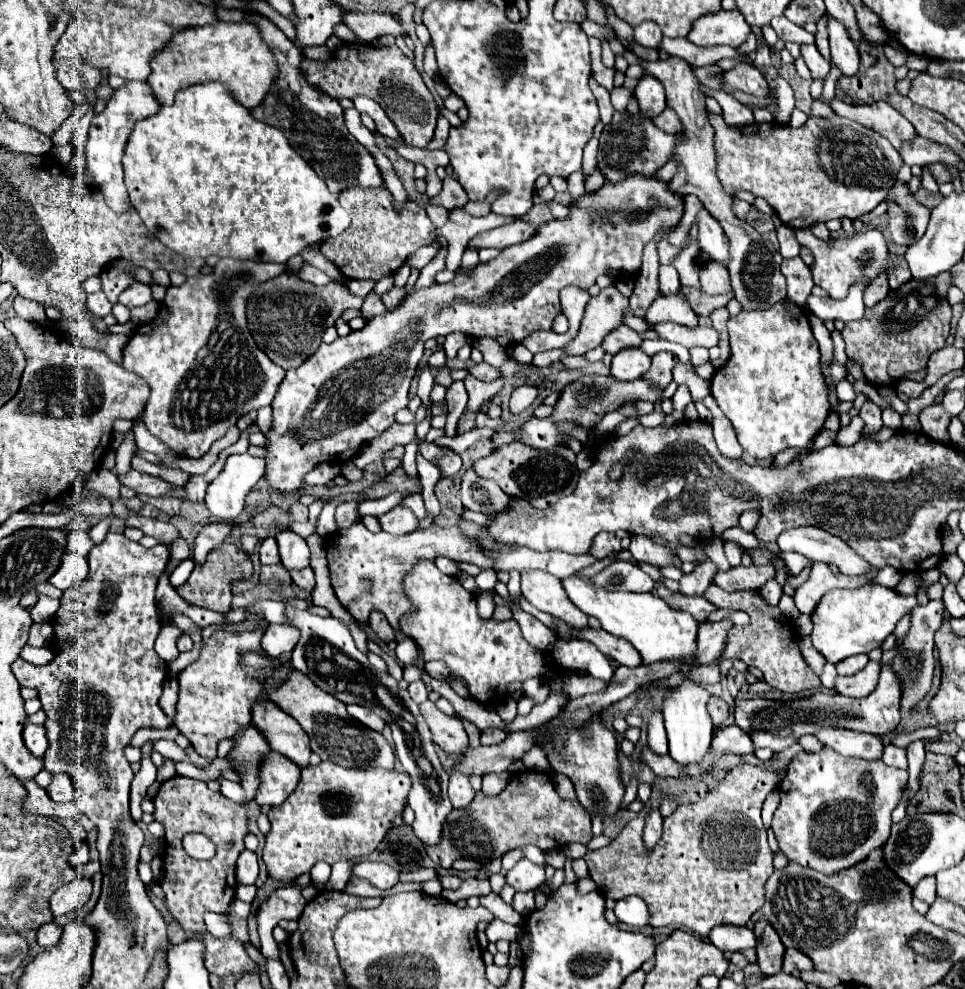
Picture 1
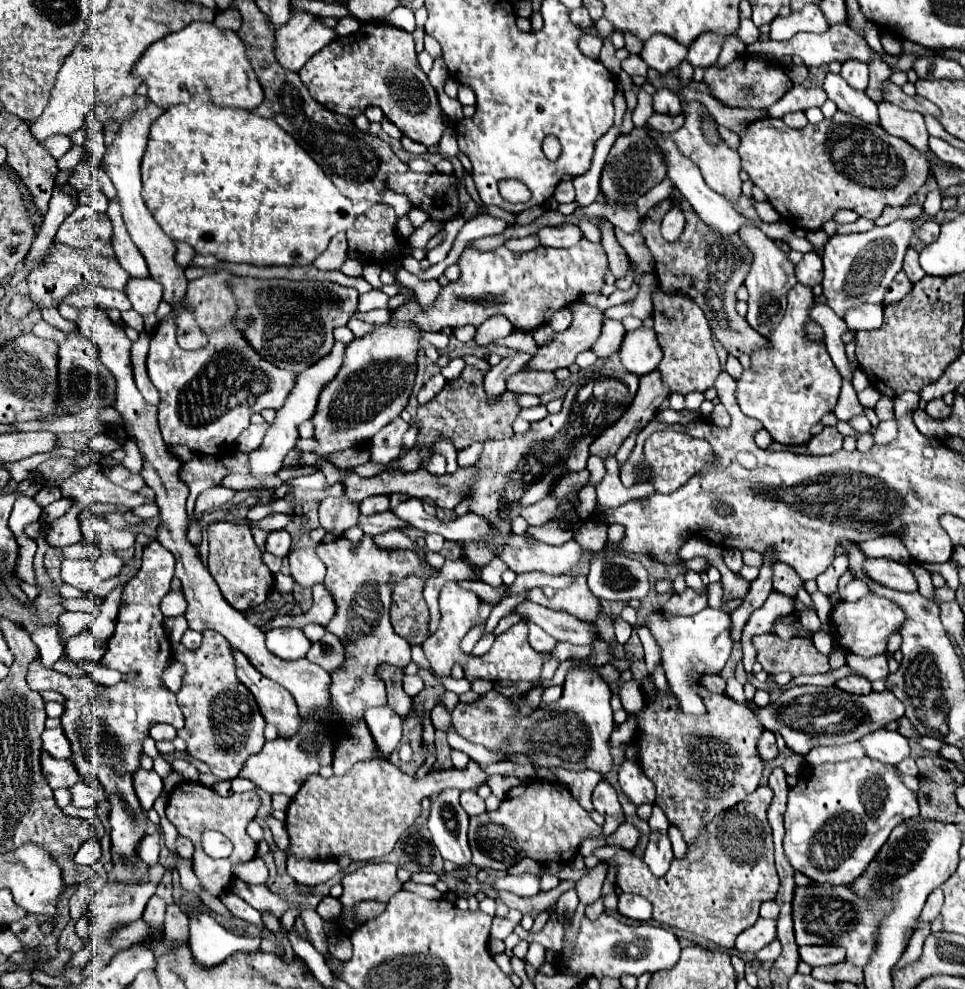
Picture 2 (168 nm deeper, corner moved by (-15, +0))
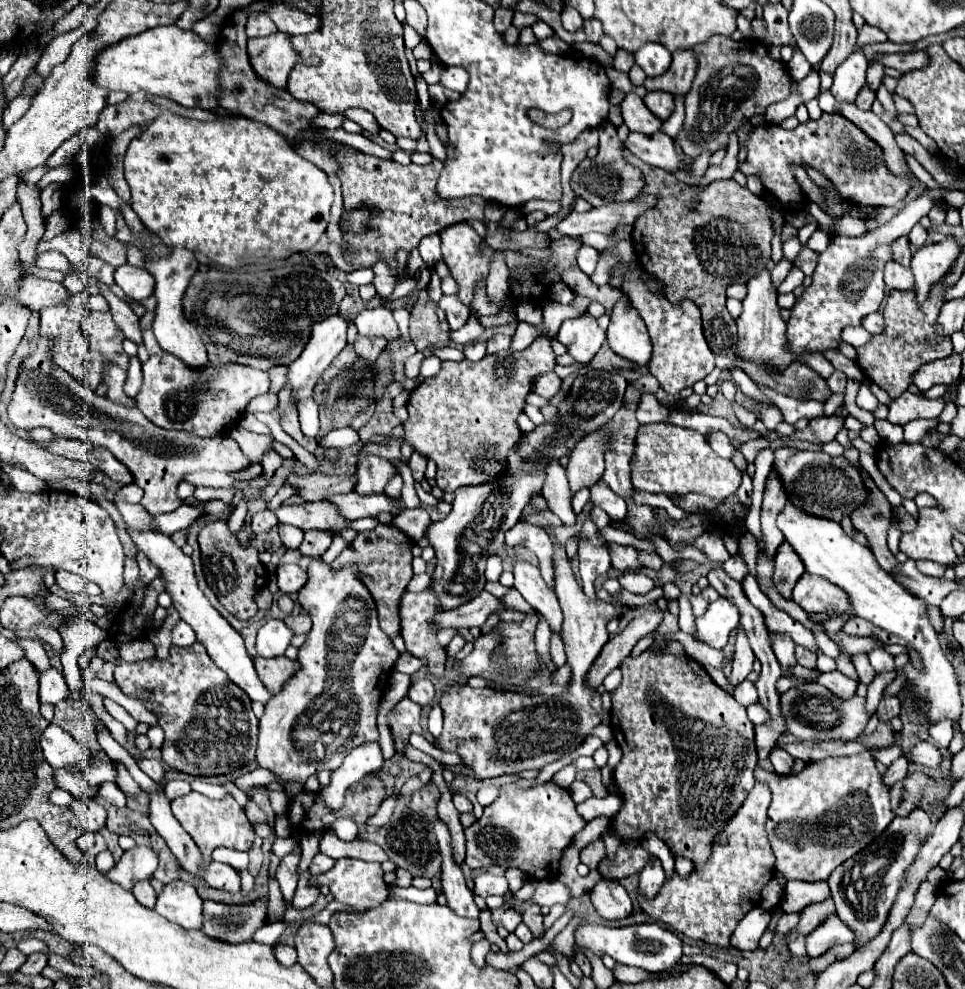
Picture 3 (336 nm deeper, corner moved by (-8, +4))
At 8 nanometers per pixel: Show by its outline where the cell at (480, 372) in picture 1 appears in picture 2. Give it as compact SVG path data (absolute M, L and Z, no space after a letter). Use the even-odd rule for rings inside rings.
M521 369L507 377L507 389L513 393L531 393L531 395L543 395L555 387L557 379L549 371L533 371L533 369Z

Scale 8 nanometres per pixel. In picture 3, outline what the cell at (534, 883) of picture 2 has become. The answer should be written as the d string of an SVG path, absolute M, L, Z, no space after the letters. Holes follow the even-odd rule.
M480 873L474 879L474 895L490 897L490 895L506 895L508 881L504 875L492 875L492 873Z

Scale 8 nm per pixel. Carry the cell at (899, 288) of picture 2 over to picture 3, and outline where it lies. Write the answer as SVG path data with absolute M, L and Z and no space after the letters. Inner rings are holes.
M888 261L884 267L884 281L890 289L912 289L914 277L910 267L900 265L898 261Z

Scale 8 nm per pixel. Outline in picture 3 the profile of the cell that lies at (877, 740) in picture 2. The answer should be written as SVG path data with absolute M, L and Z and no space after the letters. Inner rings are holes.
M920 741L920 743L910 751L910 759L912 759L914 763L926 765L926 767L936 767L936 765L940 765L942 755L940 755L938 747L934 747L932 743Z

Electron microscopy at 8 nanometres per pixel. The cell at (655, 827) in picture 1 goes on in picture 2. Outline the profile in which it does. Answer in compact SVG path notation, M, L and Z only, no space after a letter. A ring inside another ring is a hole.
M653 831L649 837L649 845L645 849L645 863L657 877L663 877L663 873L667 873L669 869L671 859L673 859L673 849L669 835Z

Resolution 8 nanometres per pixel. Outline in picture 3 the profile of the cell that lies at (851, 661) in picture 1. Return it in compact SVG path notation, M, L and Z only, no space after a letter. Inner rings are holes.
M874 649L868 657L870 657L870 663L872 663L872 667L876 669L876 673L896 671L896 667L894 667L894 655L886 653L884 649Z

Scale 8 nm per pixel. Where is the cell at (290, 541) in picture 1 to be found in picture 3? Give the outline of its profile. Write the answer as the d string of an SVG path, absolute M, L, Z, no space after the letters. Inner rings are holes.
M296 563L278 567L276 577L278 577L278 589L280 589L282 593L288 593L288 595L290 595L290 593L298 593L298 591L304 587L306 579L308 579L306 571L300 569Z

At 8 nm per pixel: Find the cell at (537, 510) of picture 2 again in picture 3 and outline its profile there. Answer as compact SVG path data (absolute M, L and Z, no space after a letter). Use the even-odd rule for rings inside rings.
M518 523L518 525L514 525L508 531L506 545L508 547L524 545L530 551L534 551L536 557L540 559L540 575L546 581L546 585L552 587L552 583L554 583L554 573L552 573L552 543L550 543L548 533L542 527L530 525L530 523Z

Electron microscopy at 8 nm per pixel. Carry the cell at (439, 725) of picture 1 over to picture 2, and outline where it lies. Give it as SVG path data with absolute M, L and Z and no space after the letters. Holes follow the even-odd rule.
M435 705L431 709L431 721L433 721L435 729L439 729L439 731L455 731L453 721L451 721L451 713L443 705Z

